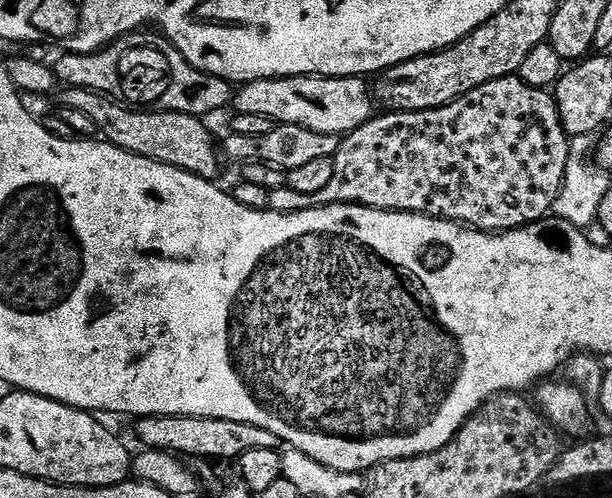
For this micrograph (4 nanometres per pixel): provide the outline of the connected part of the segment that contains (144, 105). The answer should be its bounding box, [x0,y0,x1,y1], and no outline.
[55,30,235,118]

